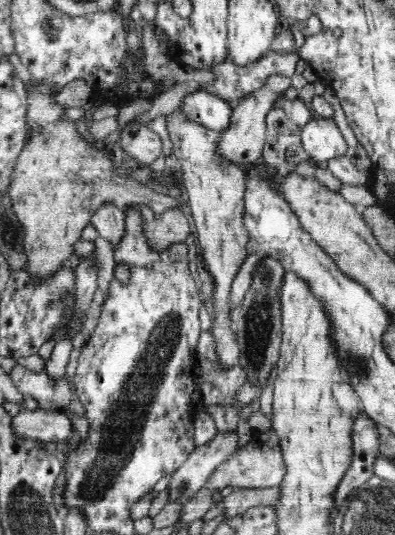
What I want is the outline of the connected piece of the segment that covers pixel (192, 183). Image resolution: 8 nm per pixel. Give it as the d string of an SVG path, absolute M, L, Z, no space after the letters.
M178 108L166 117L166 128L174 145L173 153L180 162L183 185L188 192L189 205L196 225L196 236L200 244L199 250L202 250L201 256L214 282L212 295L214 319L211 322L210 331L216 343L216 354L221 372L226 372L238 366L239 361L239 347L234 337L236 333L232 329L234 317L230 311L230 286L244 258L248 255L246 244L251 236L243 224L243 219L246 181L249 178L244 174L243 168L234 166L227 160L221 160L222 157L218 155L218 140L220 140L218 132L188 121L182 114L182 108Z

